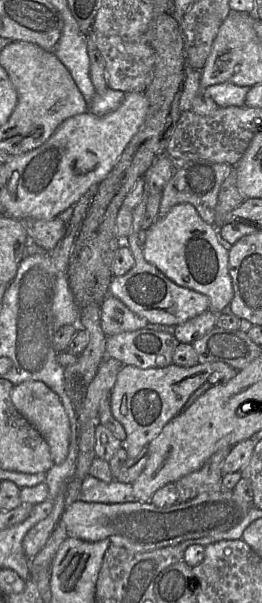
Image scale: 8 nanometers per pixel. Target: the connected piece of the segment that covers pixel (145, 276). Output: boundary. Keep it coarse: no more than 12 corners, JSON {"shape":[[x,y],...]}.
{"shape":[[149,194],[123,242],[135,264],[109,294],[150,323],[177,326],[209,310],[145,260],[138,233]]}

